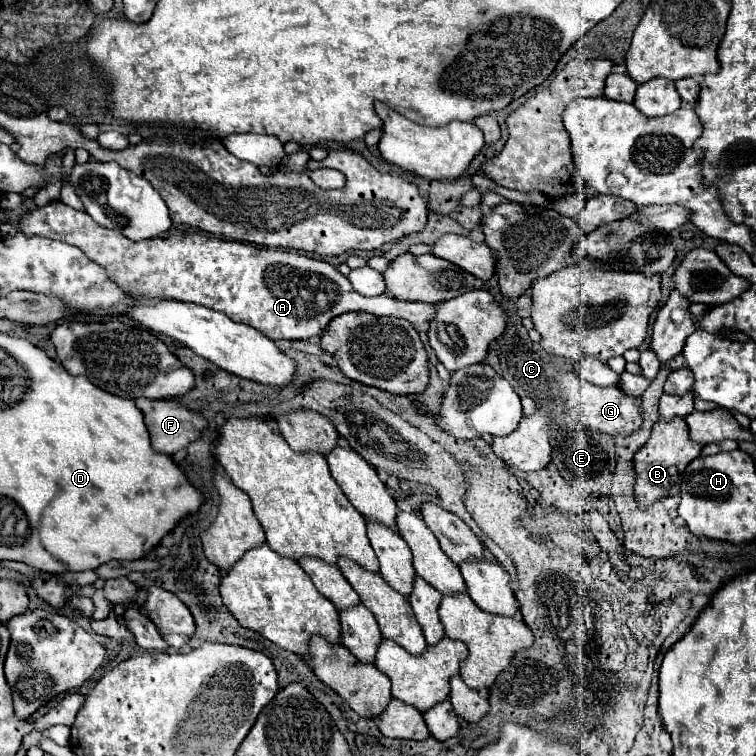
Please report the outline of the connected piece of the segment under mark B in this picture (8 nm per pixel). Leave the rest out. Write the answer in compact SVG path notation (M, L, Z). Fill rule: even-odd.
M672 419L672 421L658 421L652 429L652 435L648 443L636 453L634 457L634 469L636 469L636 479L634 479L634 495L638 501L640 509L648 509L652 503L672 497L680 493L680 483L682 483L682 473L694 457L700 455L700 449L704 445L690 441L688 437L688 427L684 419Z

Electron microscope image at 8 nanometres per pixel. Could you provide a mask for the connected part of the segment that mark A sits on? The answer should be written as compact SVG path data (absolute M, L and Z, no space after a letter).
M52 201L22 215L20 231L76 245L88 255L88 259L102 265L110 277L114 277L114 281L136 297L198 303L222 311L230 319L250 325L274 341L304 341L320 337L334 317L350 311L398 317L410 323L424 323L434 317L434 305L430 303L404 303L390 297L390 293L362 297L358 291L354 291L348 277L344 277L338 267L324 259L198 233L176 233L132 241L120 233L94 225L88 213L76 211L60 201Z

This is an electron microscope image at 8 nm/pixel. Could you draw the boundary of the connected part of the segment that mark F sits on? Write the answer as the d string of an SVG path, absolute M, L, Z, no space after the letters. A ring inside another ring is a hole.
M154 401L152 405L154 409L146 415L144 421L150 431L152 447L158 453L174 455L178 449L198 439L200 431L206 427L206 421L198 413L182 405L170 401Z

